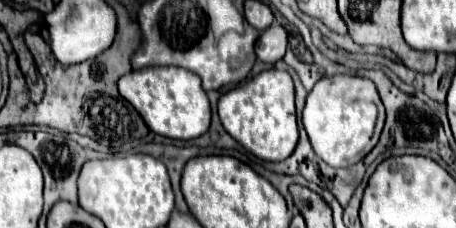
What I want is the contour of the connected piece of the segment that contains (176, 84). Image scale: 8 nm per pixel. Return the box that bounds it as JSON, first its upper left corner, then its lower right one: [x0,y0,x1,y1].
[118,67,210,139]

